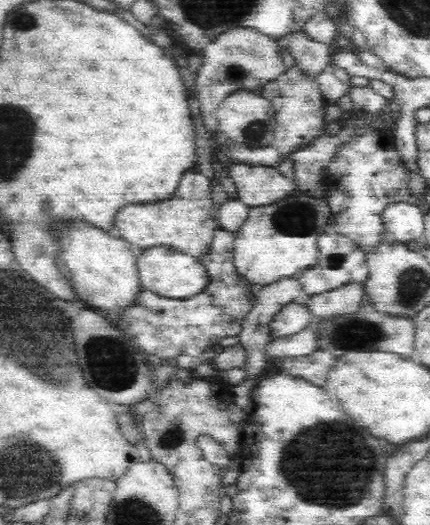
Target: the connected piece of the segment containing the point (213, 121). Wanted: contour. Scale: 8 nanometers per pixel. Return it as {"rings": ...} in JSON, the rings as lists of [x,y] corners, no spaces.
{"rings":[[[249,27],[236,28],[236,30],[222,33],[216,40],[200,50],[200,54],[203,65],[198,70],[195,84],[201,104],[203,123],[210,136],[208,146],[210,146],[210,160],[213,163],[222,161],[220,149],[217,148],[217,136],[220,132],[217,111],[224,96],[238,88],[259,90],[267,82],[280,77],[286,71],[286,66],[282,61],[281,46],[278,45],[277,38]]]}

